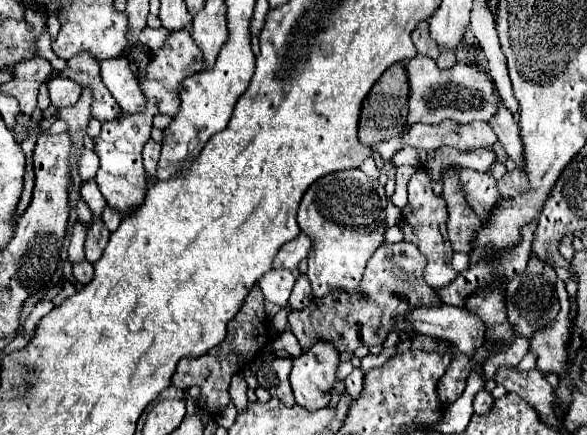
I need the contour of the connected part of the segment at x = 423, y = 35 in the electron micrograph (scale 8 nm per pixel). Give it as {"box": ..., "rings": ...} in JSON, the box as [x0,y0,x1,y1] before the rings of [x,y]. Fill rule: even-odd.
{"box":[413,21,439,59],"rings":[[[421,21],[417,25],[417,29],[413,31],[413,43],[417,47],[417,51],[421,55],[427,55],[431,59],[439,57],[439,47],[435,45],[435,41],[431,41],[431,35],[429,35],[429,23],[427,21]]]}

